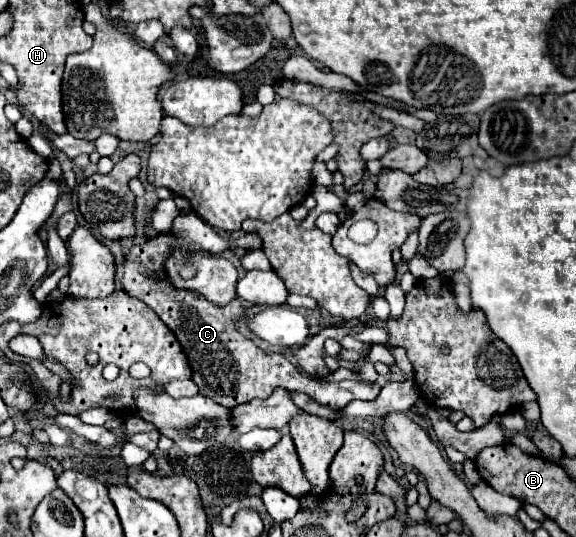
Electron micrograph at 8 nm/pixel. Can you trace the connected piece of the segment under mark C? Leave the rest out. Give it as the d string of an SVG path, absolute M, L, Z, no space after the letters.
M161 234L139 246L133 246L125 260L123 290L141 302L145 302L167 326L175 332L181 342L189 364L193 368L193 380L197 382L203 396L215 400L217 404L231 408L253 398L267 398L275 388L297 386L297 392L305 392L323 406L343 408L351 400L375 400L379 394L379 384L365 384L359 380L323 382L313 380L303 374L281 354L263 352L251 340L247 340L237 330L237 320L243 318L243 306L233 300L227 306L213 306L209 300L199 296L199 292L177 290L167 282L163 262L167 254L177 246L177 238L171 234Z

